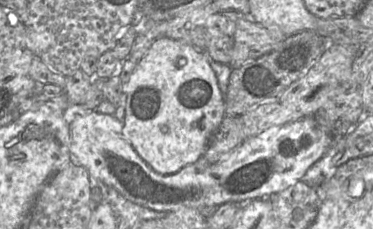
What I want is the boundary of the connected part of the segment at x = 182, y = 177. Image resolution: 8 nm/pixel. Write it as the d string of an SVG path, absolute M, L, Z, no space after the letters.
M96 111L79 114L69 119L68 125L69 153L73 158L72 163L78 163L84 167L90 179L113 187L127 200L162 212L176 211L185 207L197 209L204 206L218 207L227 202L244 204L255 199L267 200L271 195L301 181L307 170L325 155L334 139L331 132L319 126L310 116L296 122L271 127L256 136L247 138L214 164L209 164L201 157L195 163L183 167L174 174L162 175L140 158L124 136L123 123L114 115L101 114Z

